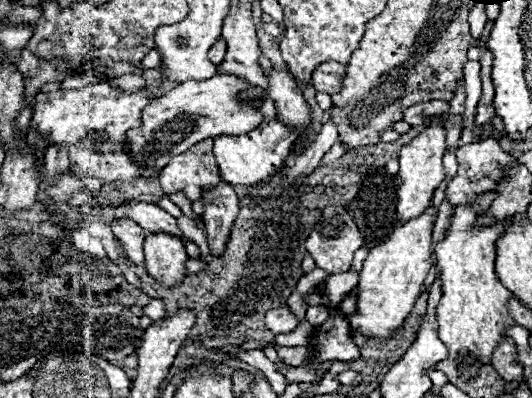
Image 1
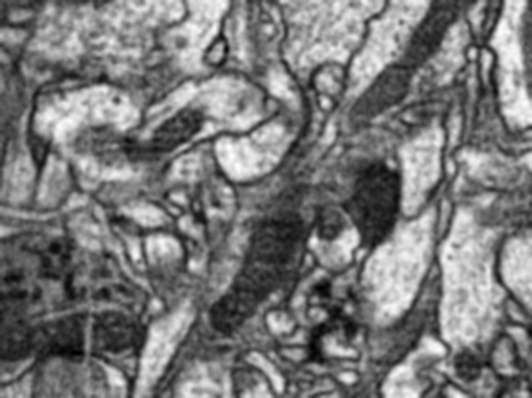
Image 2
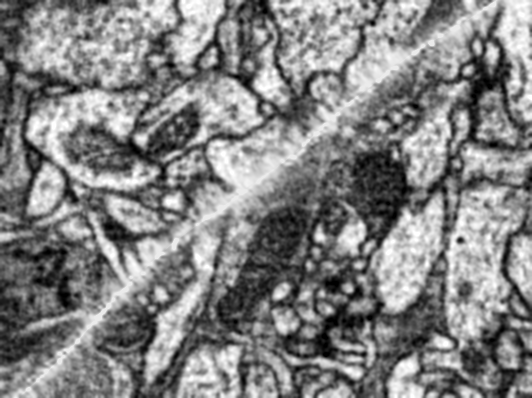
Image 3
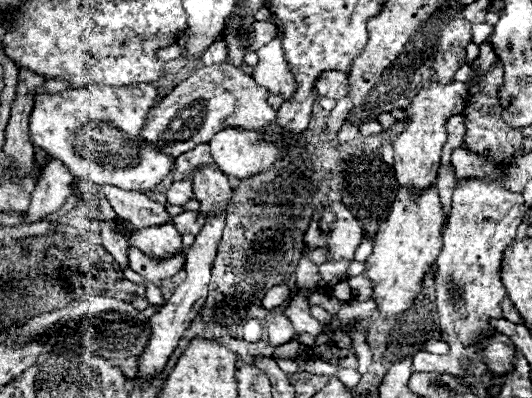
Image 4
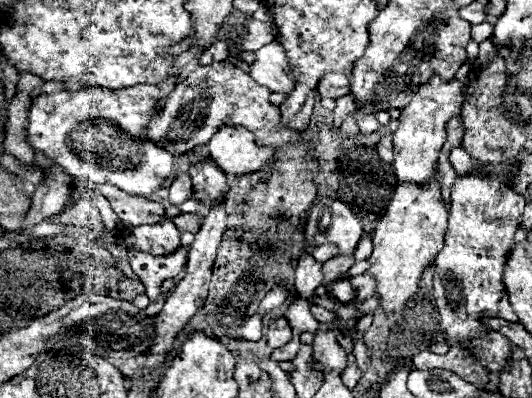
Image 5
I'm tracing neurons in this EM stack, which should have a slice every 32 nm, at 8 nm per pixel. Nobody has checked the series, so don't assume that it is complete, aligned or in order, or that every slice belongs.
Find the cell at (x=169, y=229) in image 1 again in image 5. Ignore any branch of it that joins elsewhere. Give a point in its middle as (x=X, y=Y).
(x=137, y=211)

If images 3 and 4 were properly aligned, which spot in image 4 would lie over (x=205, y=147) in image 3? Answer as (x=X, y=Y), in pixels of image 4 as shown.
(x=211, y=142)

